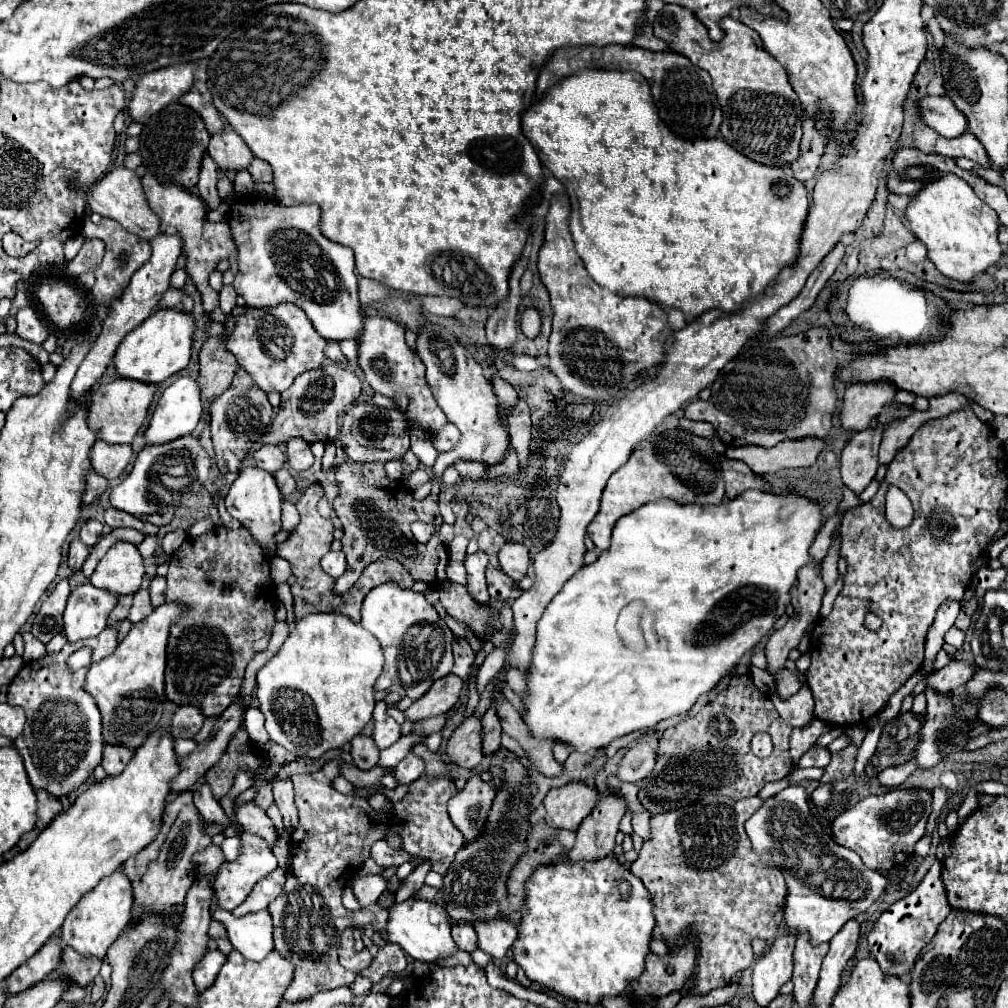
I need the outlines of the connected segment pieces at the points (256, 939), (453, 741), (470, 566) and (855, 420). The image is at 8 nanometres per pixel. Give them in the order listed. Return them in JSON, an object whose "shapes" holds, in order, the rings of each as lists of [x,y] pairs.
{"shapes":[[[[216,906],[212,912],[212,920],[220,920],[226,926],[230,944],[248,960],[264,960],[266,954],[274,950],[274,926],[268,910],[250,912],[242,918],[234,918],[230,912]]],[[[474,716],[466,718],[446,742],[446,754],[450,756],[448,762],[468,770],[476,768],[484,756],[480,748],[480,732],[482,732],[480,720]]],[[[478,550],[476,554],[470,554],[464,558],[464,566],[468,572],[468,592],[470,594],[484,594],[484,568],[488,566],[488,556]]],[[[888,382],[852,384],[840,406],[840,424],[848,432],[862,432],[880,410],[892,402],[896,388]]]]}

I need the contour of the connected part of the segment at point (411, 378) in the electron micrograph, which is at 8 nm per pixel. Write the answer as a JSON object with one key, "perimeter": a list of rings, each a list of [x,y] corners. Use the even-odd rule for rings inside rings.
{"perimeter":[[[374,314],[374,316],[364,316],[364,328],[358,334],[358,366],[364,372],[364,380],[380,394],[390,396],[396,400],[398,410],[410,420],[410,422],[420,422],[426,430],[438,430],[442,424],[446,424],[446,416],[442,408],[438,408],[430,386],[424,378],[424,364],[414,354],[406,340],[404,340],[404,328],[396,324],[394,320]]]}

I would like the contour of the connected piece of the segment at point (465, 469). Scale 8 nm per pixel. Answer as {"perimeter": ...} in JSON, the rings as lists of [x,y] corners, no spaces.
{"perimeter":[[[454,462],[454,468],[460,472],[462,478],[472,478],[472,480],[482,480],[482,472],[488,470],[486,464],[476,464],[476,462]]]}

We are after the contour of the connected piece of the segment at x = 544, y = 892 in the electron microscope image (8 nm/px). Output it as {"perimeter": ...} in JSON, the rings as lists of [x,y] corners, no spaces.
{"perimeter":[[[614,856],[596,862],[558,860],[536,868],[526,882],[522,920],[518,938],[512,946],[514,962],[526,972],[528,980],[550,988],[574,1002],[598,1004],[602,996],[620,996],[632,980],[644,972],[644,958],[650,952],[654,904],[646,886]]]}

